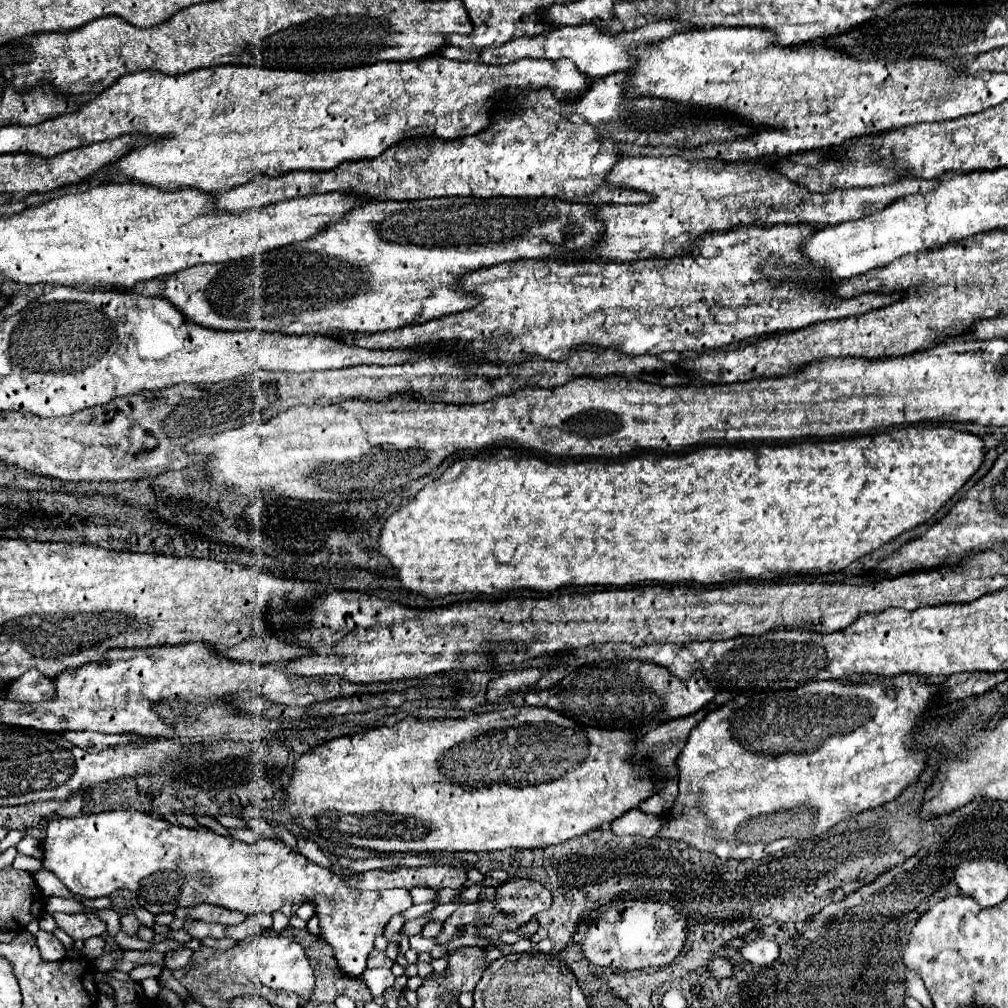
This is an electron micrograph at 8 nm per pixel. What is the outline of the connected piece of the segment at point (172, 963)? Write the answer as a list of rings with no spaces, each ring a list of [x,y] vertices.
[[[179,948],[179,950],[171,950],[171,952],[167,952],[163,960],[165,960],[165,966],[167,966],[169,970],[179,970],[179,968],[187,966],[191,954],[193,954],[193,952],[191,952],[189,948]]]

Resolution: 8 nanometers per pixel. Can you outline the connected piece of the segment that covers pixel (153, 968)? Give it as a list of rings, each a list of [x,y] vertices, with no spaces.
[[[139,964],[129,972],[129,976],[135,982],[141,982],[145,978],[157,978],[161,974],[161,970],[163,970],[163,966],[159,966],[159,964]]]

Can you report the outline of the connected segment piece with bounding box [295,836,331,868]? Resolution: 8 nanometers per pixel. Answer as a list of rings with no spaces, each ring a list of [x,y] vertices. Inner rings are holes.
[[[295,836],[295,838],[297,838],[297,850],[299,850],[303,856],[307,856],[309,860],[313,860],[313,862],[319,864],[319,866],[331,868],[331,860],[321,852],[321,848],[319,848],[315,842],[309,842],[309,840],[305,840],[303,836]]]

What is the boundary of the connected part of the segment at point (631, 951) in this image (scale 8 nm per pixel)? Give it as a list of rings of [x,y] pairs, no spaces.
[[[653,900],[613,902],[599,920],[591,922],[581,940],[581,952],[597,966],[613,970],[663,968],[675,960],[687,940],[687,916],[673,904]]]

